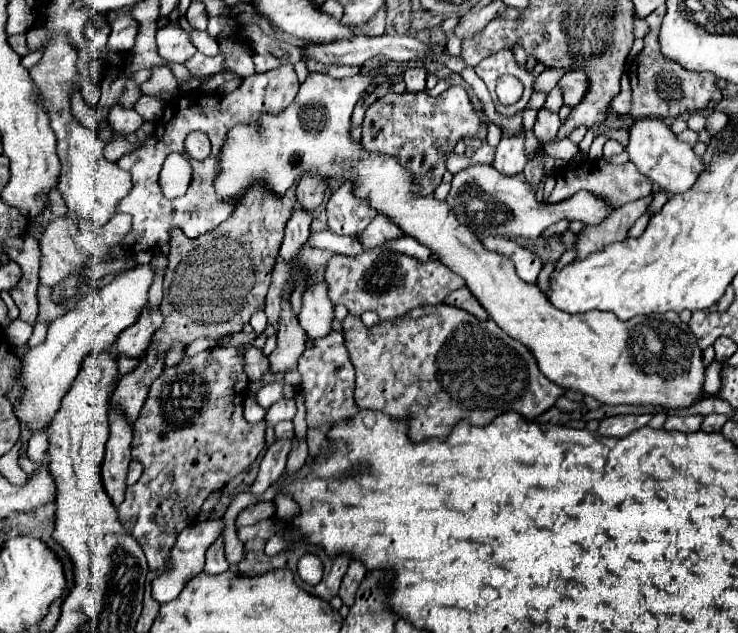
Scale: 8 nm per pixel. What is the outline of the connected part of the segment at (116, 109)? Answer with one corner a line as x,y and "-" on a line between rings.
114,105
114,107
110,109
108,123
110,123
110,127
112,127
114,131
122,131
122,133
130,135
130,133
134,133
134,131
144,123
144,119
142,119
134,109
124,111
124,107

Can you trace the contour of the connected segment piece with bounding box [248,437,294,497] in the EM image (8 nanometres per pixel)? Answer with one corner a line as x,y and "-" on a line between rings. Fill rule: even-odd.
282,437
282,439
276,439
268,447
268,451
260,463
258,477
248,489
252,495
260,497
286,471
286,459
288,459
288,453
292,451
292,441
294,441
294,437
288,437
288,439

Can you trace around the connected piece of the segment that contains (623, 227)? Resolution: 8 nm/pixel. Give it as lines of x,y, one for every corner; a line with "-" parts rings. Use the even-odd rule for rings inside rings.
652,195
644,197
640,201
632,201
626,203
624,207
612,211
608,215
606,221
602,221
600,225
588,225
580,235
578,235
578,259
584,259
588,253
592,251
600,251
602,247
606,247
608,243
614,241
624,241
628,229
634,225
634,221
646,213
648,203
652,203

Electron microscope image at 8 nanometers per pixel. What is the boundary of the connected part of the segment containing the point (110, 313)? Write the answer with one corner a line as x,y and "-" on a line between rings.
152,263
134,265
128,271
116,275
102,289
96,289
88,297
82,297
74,309
70,309
66,315
62,315
48,327
50,333
46,337
46,343
30,349
26,355
24,373
22,373
24,393
20,397
20,405
14,411
20,425
26,427
48,425
48,421
60,407
60,399
76,379
82,359
92,351
108,349
126,327
136,323
144,305
148,303
148,289
154,281
154,275
156,275
156,265

